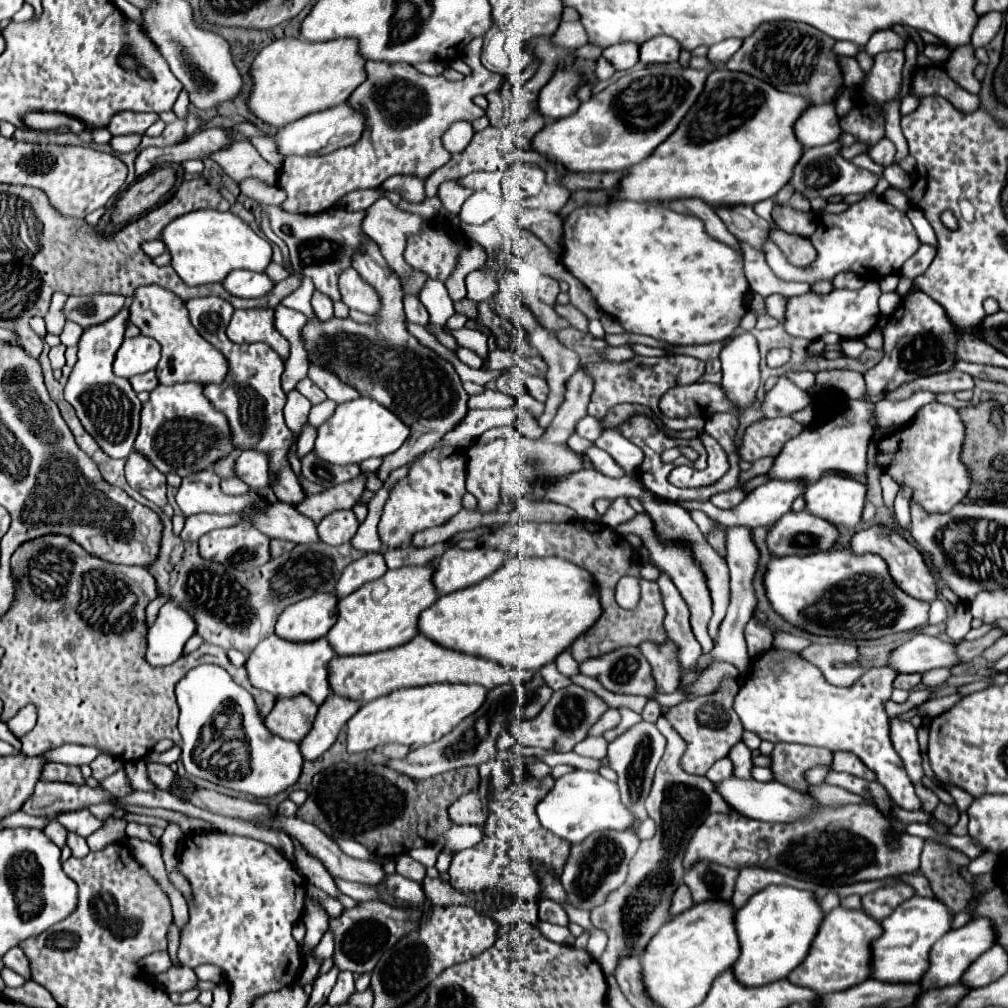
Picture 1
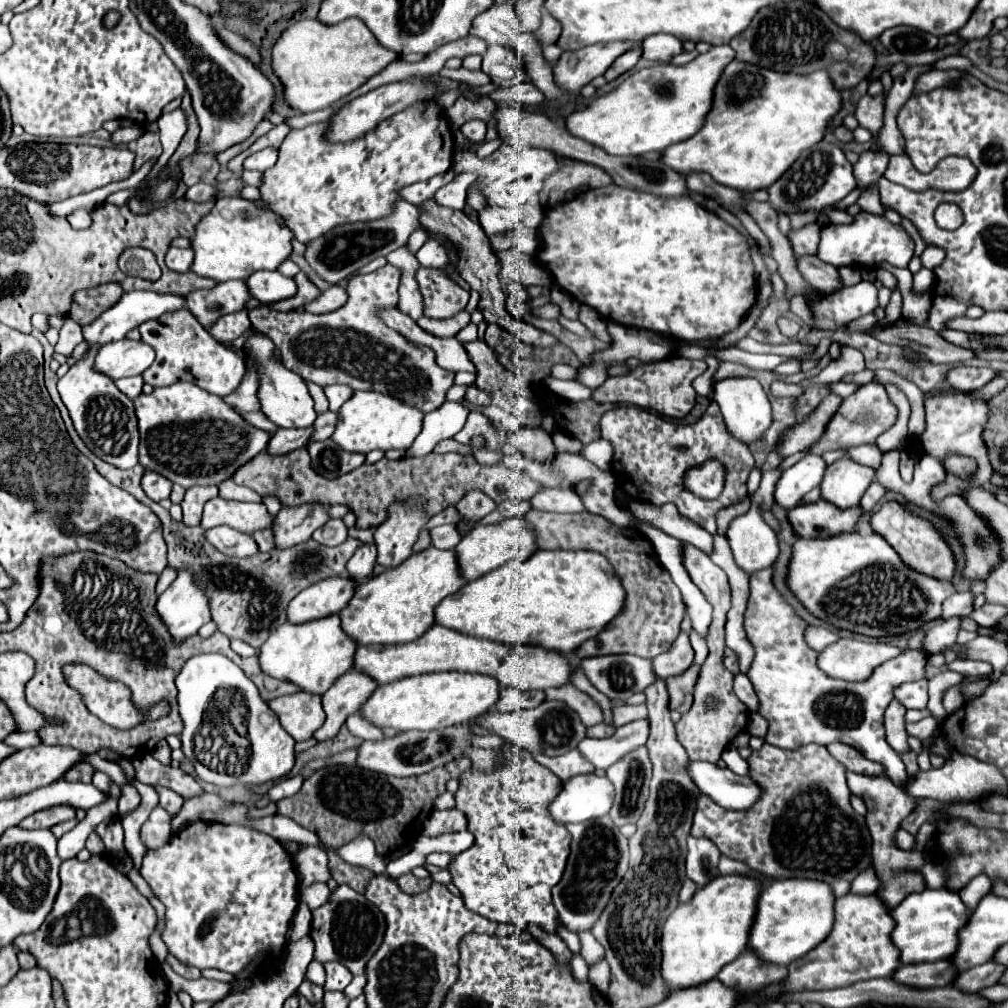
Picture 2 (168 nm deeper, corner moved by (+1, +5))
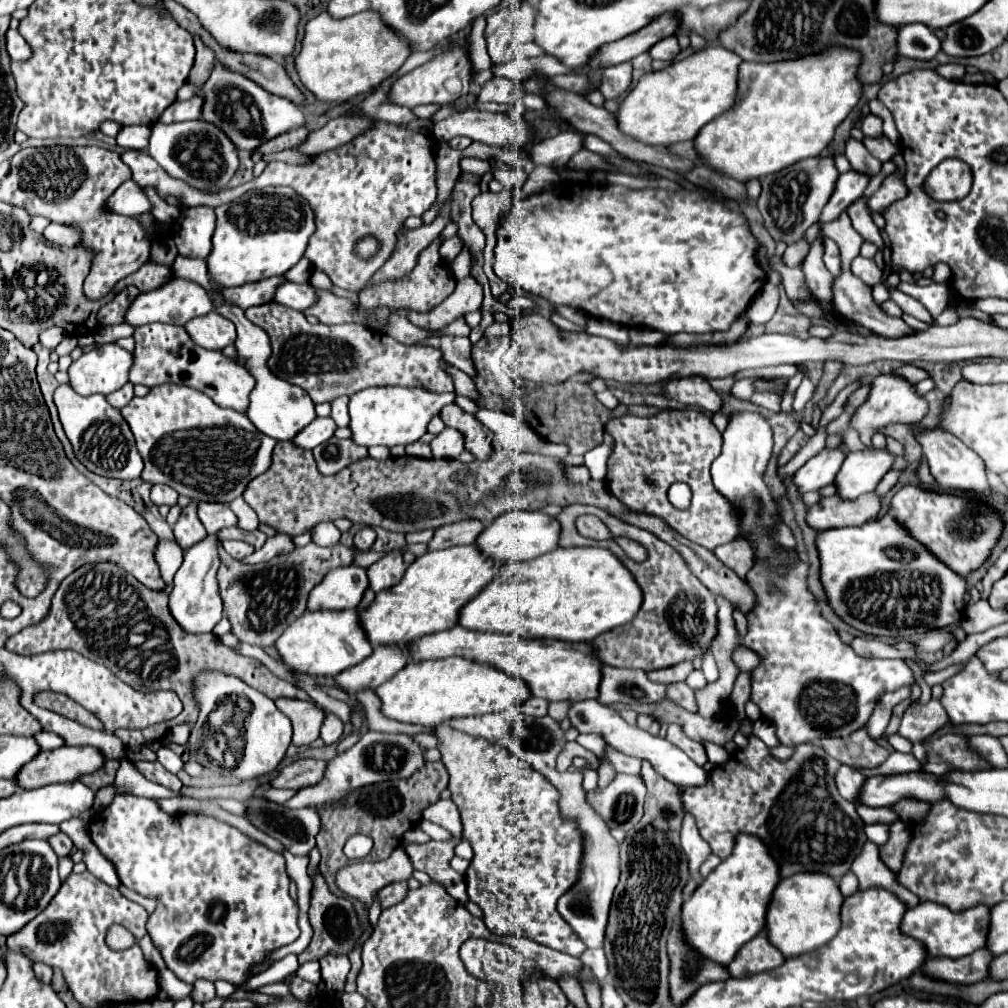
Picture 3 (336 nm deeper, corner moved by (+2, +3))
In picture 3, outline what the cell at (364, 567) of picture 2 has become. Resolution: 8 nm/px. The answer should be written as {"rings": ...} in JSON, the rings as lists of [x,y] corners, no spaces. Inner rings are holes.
{"rings":[[[364,527],[356,533],[354,537],[354,545],[360,549],[360,551],[370,551],[370,547],[374,545],[376,541],[376,531],[372,527]]]}

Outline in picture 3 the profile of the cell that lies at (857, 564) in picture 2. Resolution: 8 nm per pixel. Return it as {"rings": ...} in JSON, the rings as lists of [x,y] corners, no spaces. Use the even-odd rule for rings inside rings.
{"rings":[[[890,513],[860,527],[820,531],[816,537],[816,549],[820,557],[820,583],[832,611],[844,623],[862,633],[914,641],[926,631],[956,625],[964,613],[962,597],[966,591],[966,581],[932,557],[918,541],[914,541]]]}

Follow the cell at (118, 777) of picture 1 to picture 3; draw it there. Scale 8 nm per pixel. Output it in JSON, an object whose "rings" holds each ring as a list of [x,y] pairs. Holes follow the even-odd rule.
{"rings":[[[118,795],[104,811],[100,811],[88,825],[90,829],[90,837],[92,837],[92,843],[114,863],[116,871],[118,871],[118,877],[122,881],[122,885],[130,887],[132,891],[144,895],[144,897],[152,897],[158,901],[156,905],[156,911],[148,917],[148,933],[154,941],[154,945],[160,949],[166,965],[170,971],[174,971],[174,975],[186,983],[194,983],[196,979],[204,977],[204,979],[210,979],[210,981],[216,981],[216,979],[224,979],[224,981],[230,981],[232,985],[240,985],[242,981],[246,981],[246,971],[262,961],[272,949],[276,947],[282,947],[282,945],[288,945],[292,941],[298,939],[300,935],[300,929],[298,929],[298,907],[294,905],[294,901],[290,899],[288,895],[288,887],[290,887],[290,879],[286,875],[286,861],[280,853],[276,851],[270,851],[266,845],[246,837],[242,831],[238,831],[236,827],[224,823],[224,821],[218,821],[214,817],[206,817],[206,815],[178,815],[178,817],[170,817],[168,813],[160,811],[158,805],[152,801],[152,799],[140,799],[140,797],[132,797],[132,795]]]}

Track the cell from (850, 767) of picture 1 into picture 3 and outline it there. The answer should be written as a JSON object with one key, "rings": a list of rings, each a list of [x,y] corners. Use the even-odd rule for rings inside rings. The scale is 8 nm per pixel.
{"rings":[[[858,729],[850,737],[824,737],[820,745],[830,757],[852,769],[876,769],[890,755],[888,749],[868,737],[866,729]]]}

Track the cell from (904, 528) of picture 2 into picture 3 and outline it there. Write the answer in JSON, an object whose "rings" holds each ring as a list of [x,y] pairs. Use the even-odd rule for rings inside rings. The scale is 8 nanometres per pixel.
{"rings":[[[918,485],[902,487],[892,497],[890,511],[900,521],[900,525],[908,529],[910,537],[916,537],[920,545],[924,545],[934,557],[940,557],[944,565],[948,565],[954,573],[960,573],[962,577],[966,577],[970,571],[978,569],[986,561],[1002,531],[1000,517],[990,507],[956,495],[932,493]]]}

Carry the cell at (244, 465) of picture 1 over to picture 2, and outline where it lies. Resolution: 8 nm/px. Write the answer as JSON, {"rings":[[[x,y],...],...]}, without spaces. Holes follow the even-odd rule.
{"rings":[[[307,427],[307,429],[279,429],[271,437],[267,451],[271,455],[277,455],[277,453],[281,455],[281,453],[289,453],[289,451],[307,447],[311,435],[313,435],[313,427]]]}

